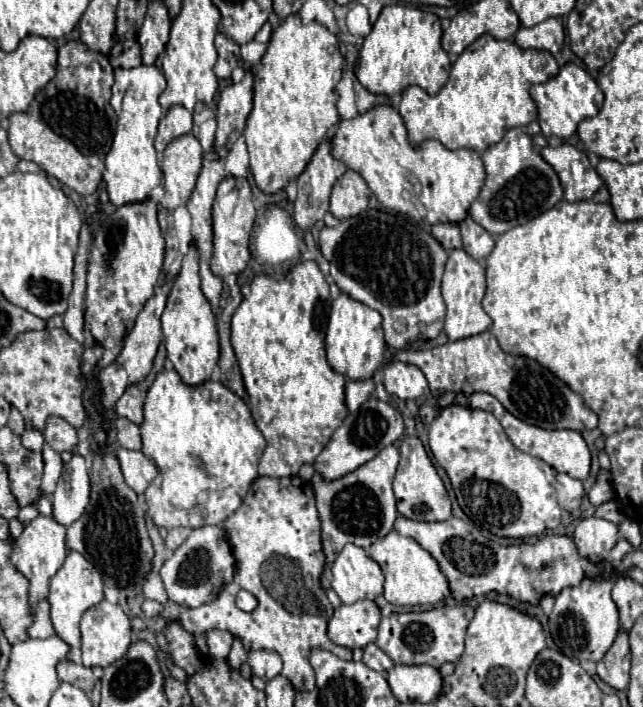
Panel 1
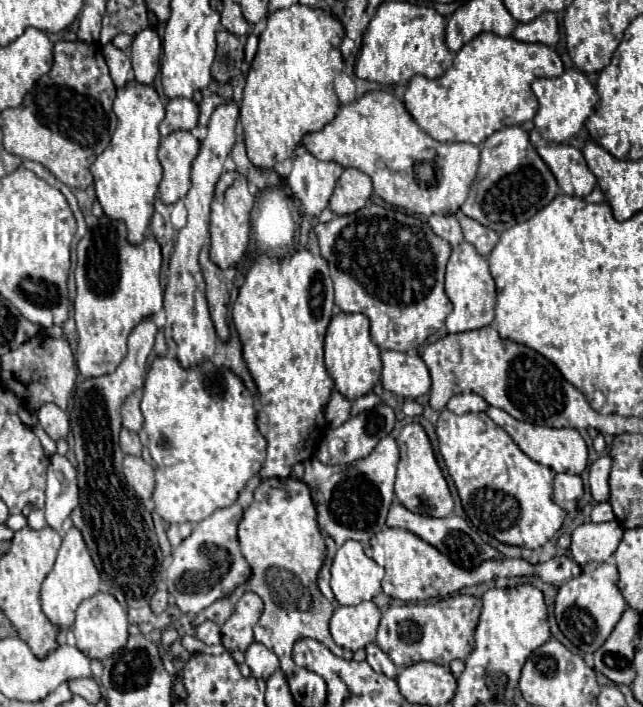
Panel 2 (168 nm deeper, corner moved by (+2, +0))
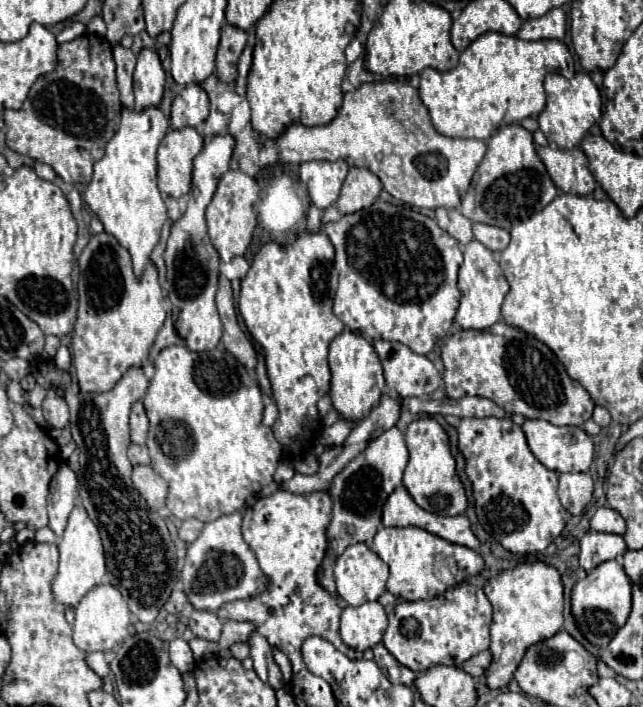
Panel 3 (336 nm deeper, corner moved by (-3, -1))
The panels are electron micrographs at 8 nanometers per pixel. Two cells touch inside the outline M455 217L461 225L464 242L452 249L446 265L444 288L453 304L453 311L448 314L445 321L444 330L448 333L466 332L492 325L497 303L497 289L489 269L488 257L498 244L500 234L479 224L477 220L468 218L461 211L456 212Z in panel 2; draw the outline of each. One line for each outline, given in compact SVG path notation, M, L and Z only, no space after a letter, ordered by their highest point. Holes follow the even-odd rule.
M461 211L456 212L455 217L457 217L457 221L461 225L464 241L473 244L477 252L485 259L488 259L493 248L499 242L500 234L491 228L487 228L487 226L483 226L483 224L479 224L477 220L468 218Z
M464 241L452 249L446 265L444 288L453 304L453 311L448 314L445 321L445 332L477 330L494 323L494 310L497 303L495 280L491 276L488 259L481 256L470 242Z

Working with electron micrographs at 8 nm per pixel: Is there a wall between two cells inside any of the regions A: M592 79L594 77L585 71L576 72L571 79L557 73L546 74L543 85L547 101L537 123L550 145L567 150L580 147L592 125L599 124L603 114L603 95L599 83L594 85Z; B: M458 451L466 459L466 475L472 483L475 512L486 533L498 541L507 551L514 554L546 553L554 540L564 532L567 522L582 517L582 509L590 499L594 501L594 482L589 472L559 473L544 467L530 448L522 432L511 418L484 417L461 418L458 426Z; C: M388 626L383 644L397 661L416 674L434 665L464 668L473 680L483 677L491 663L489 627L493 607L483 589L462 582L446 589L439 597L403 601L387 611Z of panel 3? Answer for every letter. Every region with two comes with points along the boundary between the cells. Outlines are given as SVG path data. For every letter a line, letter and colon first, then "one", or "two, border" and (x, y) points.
A: one
B: two, border (559, 473), (556, 494), (561, 506), (572, 517)
C: two, border (488, 650), (482, 650), (470, 656), (462, 664), (463, 667)

